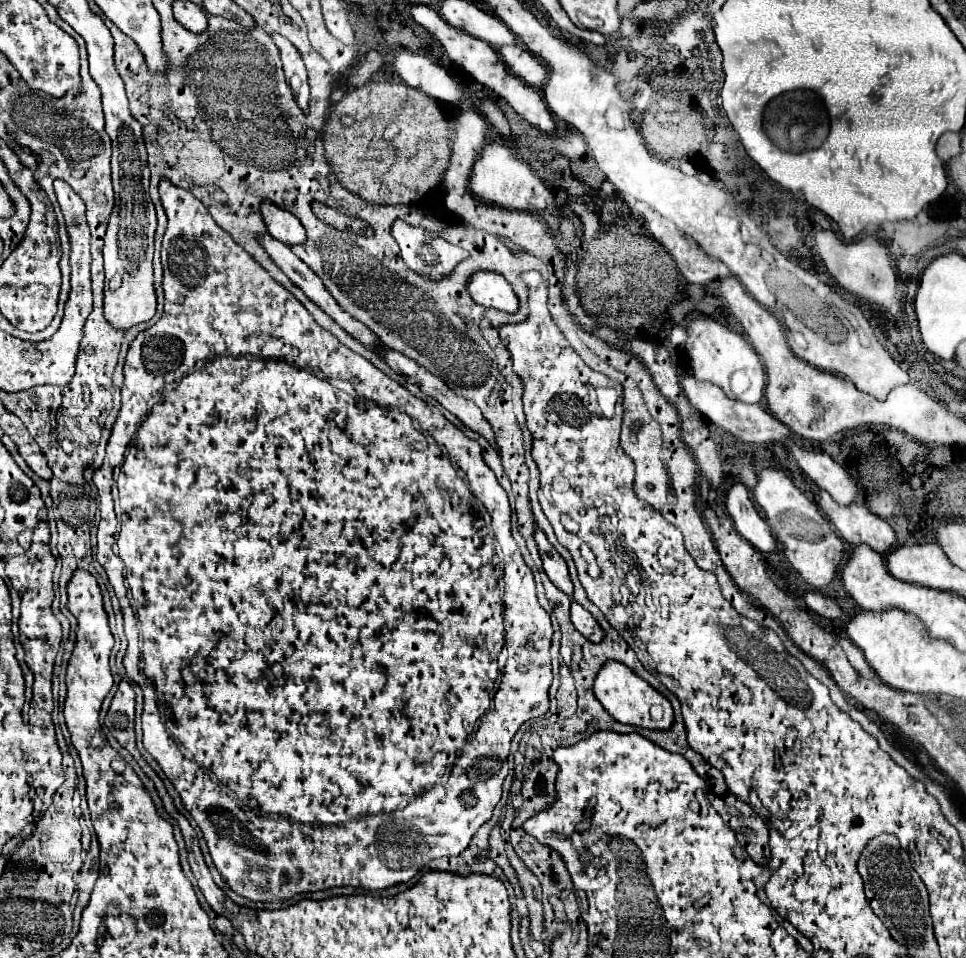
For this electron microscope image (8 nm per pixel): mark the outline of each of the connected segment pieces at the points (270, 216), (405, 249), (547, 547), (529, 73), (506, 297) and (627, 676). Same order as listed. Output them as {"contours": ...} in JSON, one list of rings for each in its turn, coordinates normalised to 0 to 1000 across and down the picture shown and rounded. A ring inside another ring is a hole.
{"contours":[[[[275,208],[275,212],[271,212],[271,229],[275,233],[277,243],[296,254],[296,256],[308,256],[317,252],[317,241],[313,237],[313,233],[298,220],[286,216],[284,212],[280,212]]],[[[408,231],[406,247],[414,256],[418,275],[429,281],[433,287],[453,293],[462,289],[472,275],[484,268],[478,258],[472,258],[458,247],[441,241],[437,237],[427,237],[420,231]]],[[[555,552],[553,554],[553,563],[555,563],[555,569],[557,569],[557,575],[559,575],[559,581],[561,581],[561,588],[563,588],[563,596],[565,600],[569,602],[569,606],[580,615],[584,617],[586,621],[592,621],[592,606],[588,602],[588,592],[586,592],[586,586],[580,581],[580,577],[569,569],[569,565],[565,563],[565,558]]],[[[524,47],[516,49],[516,55],[520,57],[520,64],[530,72],[532,78],[536,78],[540,85],[545,85],[551,91],[561,91],[565,87],[565,72],[563,68],[547,55],[538,47]]],[[[491,283],[484,295],[487,310],[501,320],[513,320],[524,327],[536,325],[536,310],[532,308],[528,295],[513,283]]],[[[627,690],[623,694],[623,698],[619,700],[617,709],[615,709],[615,725],[617,730],[625,736],[625,740],[642,755],[648,755],[648,757],[656,757],[656,759],[669,759],[669,761],[692,761],[698,753],[698,746],[696,746],[696,736],[694,732],[683,725],[673,713],[669,713],[665,707],[660,707],[656,700],[652,700],[652,696],[648,696],[646,692],[642,690]],[[675,736],[683,736],[687,740],[687,746],[685,751],[675,751],[673,748],[673,738]]]]}

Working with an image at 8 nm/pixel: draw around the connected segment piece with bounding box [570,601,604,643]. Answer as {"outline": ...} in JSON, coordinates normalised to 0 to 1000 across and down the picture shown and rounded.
{"outline":[[[596,627],[590,629],[590,648],[592,648],[594,654],[596,654],[607,667],[611,667],[613,671],[623,669],[623,665],[625,665],[623,654],[619,652],[619,648],[617,648],[609,638],[607,638],[600,629],[596,629]]]}

